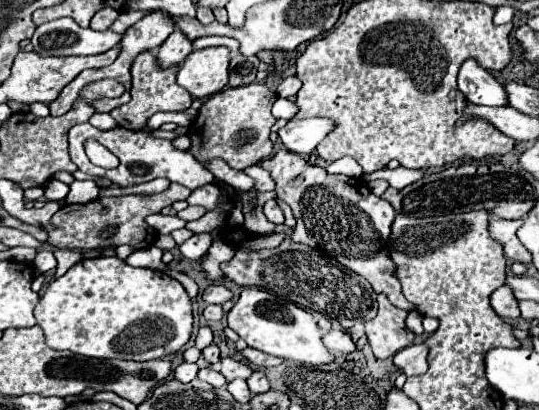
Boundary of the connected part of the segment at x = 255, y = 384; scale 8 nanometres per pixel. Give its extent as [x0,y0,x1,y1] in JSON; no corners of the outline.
[248,370,270,394]

